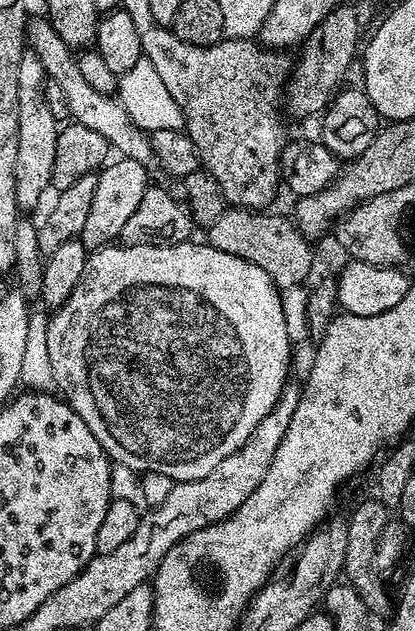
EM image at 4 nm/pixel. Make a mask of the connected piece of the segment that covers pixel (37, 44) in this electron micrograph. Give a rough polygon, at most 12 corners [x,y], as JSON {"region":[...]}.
{"region":[[29,16],[26,41],[69,118],[149,171],[151,136],[115,96],[86,83],[77,54],[47,16]]}

